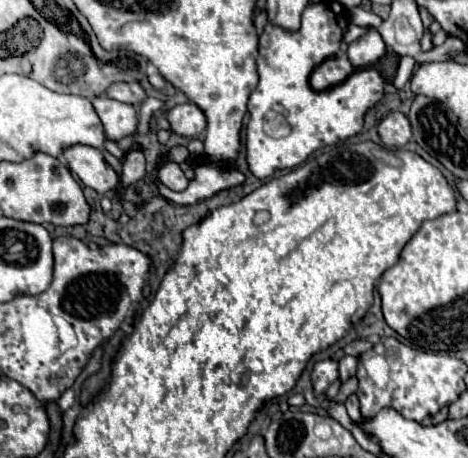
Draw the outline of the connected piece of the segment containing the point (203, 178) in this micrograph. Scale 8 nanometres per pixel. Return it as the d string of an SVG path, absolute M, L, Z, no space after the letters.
M198 166L194 172L196 172L196 178L188 184L188 188L184 192L174 192L174 190L168 190L166 186L158 184L160 194L174 204L196 204L200 200L214 196L220 190L238 186L246 180L246 176L242 172L238 172L236 168L220 170L220 168L210 168L210 166Z

